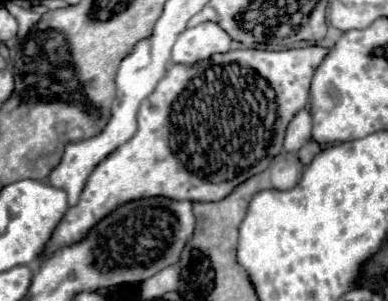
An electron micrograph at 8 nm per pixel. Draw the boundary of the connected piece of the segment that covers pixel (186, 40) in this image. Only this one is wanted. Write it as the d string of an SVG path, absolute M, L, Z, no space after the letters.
M201 23L197 27L185 29L171 51L173 63L193 65L197 61L209 59L215 53L227 53L231 49L229 35L217 27L217 23Z

